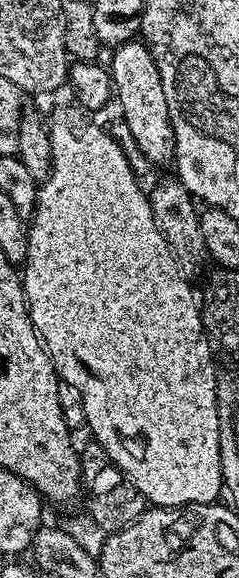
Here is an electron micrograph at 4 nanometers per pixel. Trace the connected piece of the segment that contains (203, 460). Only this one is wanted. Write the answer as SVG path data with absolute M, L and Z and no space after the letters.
M58 111L48 123L50 145L52 147L52 169L47 179L41 180L38 200L34 213L28 220L26 232L26 261L21 268L22 288L26 294L26 304L30 310L30 320L36 329L42 346L50 354L54 372L59 380L80 389L84 401L86 427L91 431L92 439L107 451L108 457L140 489L147 504L155 507L183 509L190 503L213 503L223 494L220 461L220 421L218 420L218 402L216 385L218 371L214 367L214 355L210 352L211 340L202 326L202 308L196 298L196 291L190 288L187 276L177 259L174 258L168 241L156 225L152 213L150 196L138 184L134 171L130 168L130 159L126 151L105 131L78 115L69 115Z

